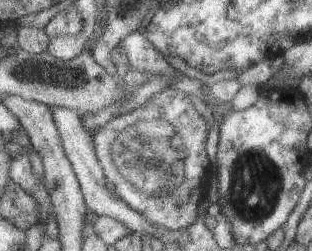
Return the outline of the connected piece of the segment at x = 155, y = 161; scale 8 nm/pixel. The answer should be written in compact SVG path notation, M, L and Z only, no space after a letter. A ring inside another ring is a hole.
M169 86L151 96L139 108L97 128L92 138L105 176L115 185L115 195L135 212L139 212L145 220L177 231L193 224L198 217L197 207L208 197L212 163L207 157L205 143L209 131L207 120L199 114L189 94Z

